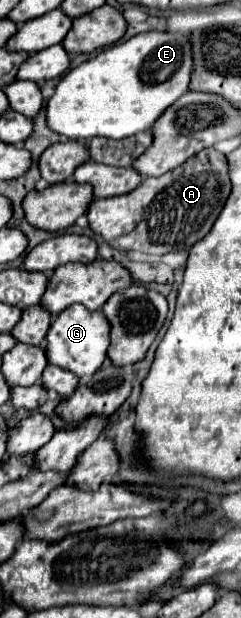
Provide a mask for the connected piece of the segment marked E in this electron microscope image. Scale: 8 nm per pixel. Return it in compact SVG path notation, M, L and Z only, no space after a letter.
M152 31L140 33L124 43L116 43L96 57L80 63L72 71L68 71L56 87L54 97L46 103L46 125L70 141L88 141L92 137L106 139L126 139L140 131L148 131L158 115L170 107L176 99L180 99L188 91L192 73L192 49L188 43L188 35Z

